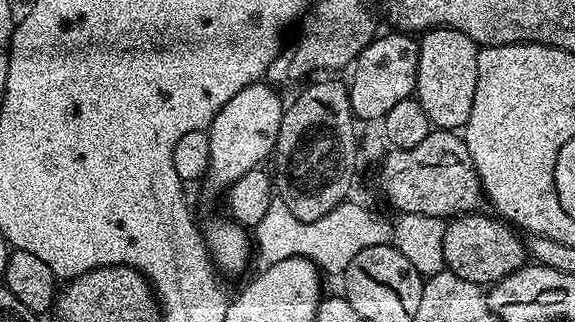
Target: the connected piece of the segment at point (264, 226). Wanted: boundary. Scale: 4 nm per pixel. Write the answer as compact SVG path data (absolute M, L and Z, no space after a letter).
M355 200L341 202L328 216L320 216L320 220L296 220L292 212L288 212L288 204L275 201L268 204L268 212L260 219L260 224L253 227L252 242L256 247L256 262L265 268L272 264L280 264L280 260L289 258L307 258L318 267L323 275L345 275L348 264L352 264L352 256L364 252L364 248L392 244L424 276L440 273L444 269L444 232L446 222L432 216L416 216L415 214L398 214L395 217L394 230L378 214L373 214L366 206Z

